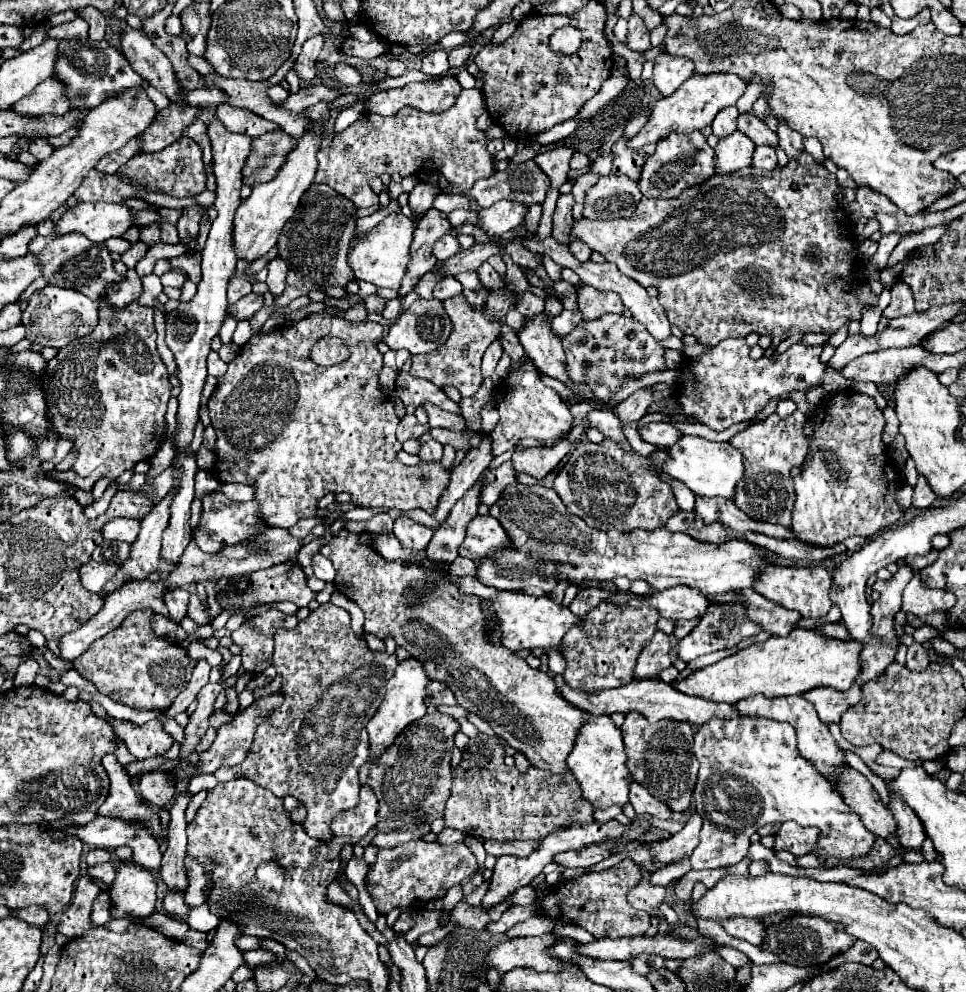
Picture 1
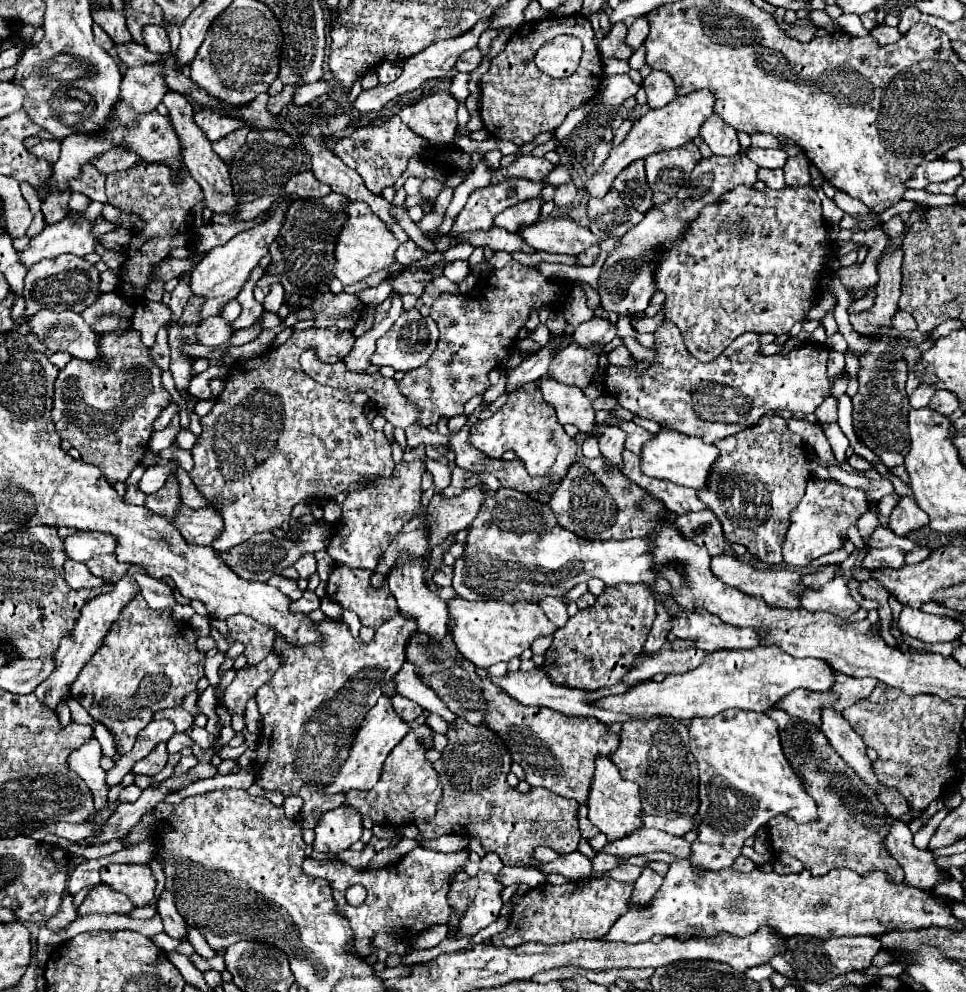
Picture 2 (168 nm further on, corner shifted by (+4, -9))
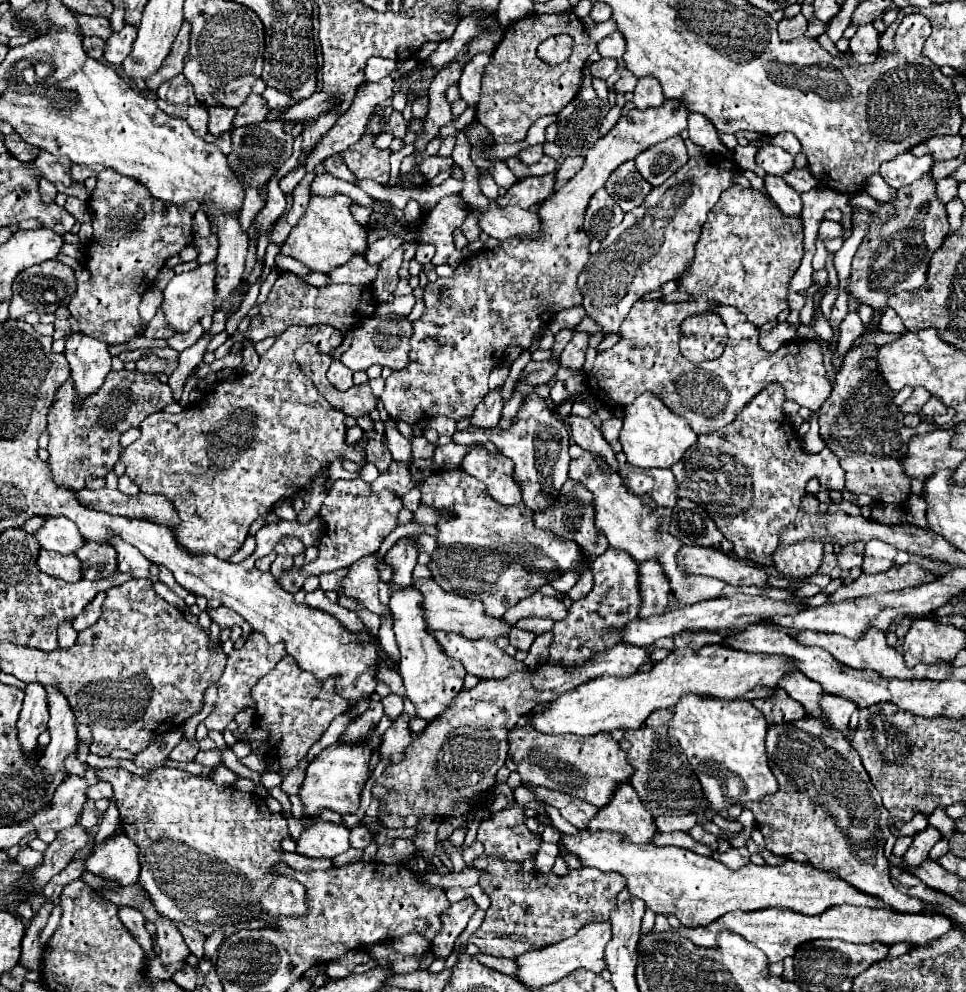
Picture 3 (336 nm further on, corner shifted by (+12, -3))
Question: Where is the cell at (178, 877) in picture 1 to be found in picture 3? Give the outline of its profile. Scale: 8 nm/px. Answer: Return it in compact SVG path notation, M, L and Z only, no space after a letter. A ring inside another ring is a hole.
M169 919L157 921L157 943L161 947L159 957L161 957L163 967L185 961L191 955L191 951L185 945L181 933L177 931L177 927Z

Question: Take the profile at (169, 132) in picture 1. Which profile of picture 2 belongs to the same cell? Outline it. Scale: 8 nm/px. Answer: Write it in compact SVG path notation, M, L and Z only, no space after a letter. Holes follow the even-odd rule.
M115 147L111 151L107 151L105 155L101 155L101 159L93 159L93 165L103 171L103 173L117 173L117 171L127 171L133 165L137 165L141 159L125 147Z

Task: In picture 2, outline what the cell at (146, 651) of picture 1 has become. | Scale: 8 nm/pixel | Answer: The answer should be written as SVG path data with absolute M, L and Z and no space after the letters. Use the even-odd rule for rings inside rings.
M137 595L123 607L103 645L77 675L71 685L72 696L95 721L117 735L121 753L127 753L135 745L139 731L153 719L153 713L181 705L183 697L205 675L201 663L205 655L197 651L195 641L197 637L187 623L175 621L171 611L153 611Z

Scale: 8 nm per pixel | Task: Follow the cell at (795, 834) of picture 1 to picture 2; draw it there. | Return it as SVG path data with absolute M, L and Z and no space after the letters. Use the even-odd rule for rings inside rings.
M771 707L765 711L779 725L779 735L787 741L787 759L793 763L793 769L801 775L805 789L815 799L819 807L819 821L811 827L797 825L791 819L777 817L767 823L769 839L775 857L795 857L803 863L811 875L823 875L831 869L851 869L859 875L869 871L889 871L893 879L903 881L903 869L897 861L885 851L881 839L885 837L885 809L877 803L877 797L869 787L849 771L849 765L839 759L839 755L829 747L825 735L813 725L785 713L783 709Z

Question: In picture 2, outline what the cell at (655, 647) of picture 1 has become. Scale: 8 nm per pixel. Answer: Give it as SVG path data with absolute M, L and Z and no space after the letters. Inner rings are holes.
M657 603L657 619L653 621L653 627L647 635L647 643L645 643L645 653L651 655L651 653L657 653L665 639L667 639L667 633L669 633L669 613L663 609L661 603Z

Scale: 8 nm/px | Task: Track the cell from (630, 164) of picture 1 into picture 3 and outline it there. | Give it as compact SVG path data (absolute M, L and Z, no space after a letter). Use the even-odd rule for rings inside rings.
M627 161L625 165L617 167L611 177L605 183L607 193L621 205L621 209L627 213L635 207L639 207L645 199L645 195L651 191L651 185L637 173L635 163Z

